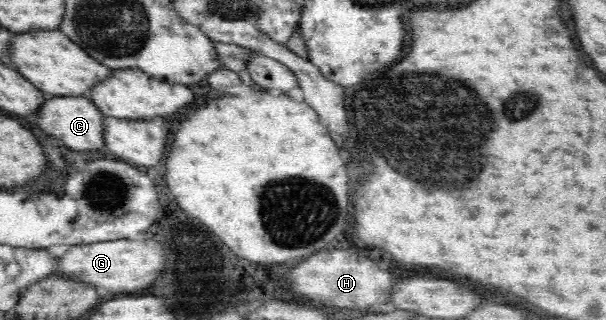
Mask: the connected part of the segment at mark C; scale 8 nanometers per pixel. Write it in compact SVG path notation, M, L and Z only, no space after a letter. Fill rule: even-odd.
M91 97L50 99L44 107L42 129L48 135L60 137L72 151L102 151L107 149L107 116Z

